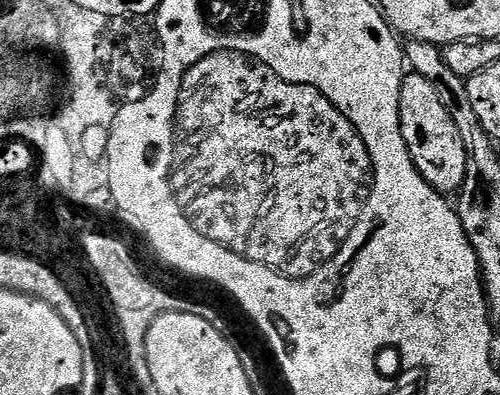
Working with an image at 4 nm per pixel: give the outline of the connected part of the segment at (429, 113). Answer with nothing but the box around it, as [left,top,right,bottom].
[399,72,467,194]

